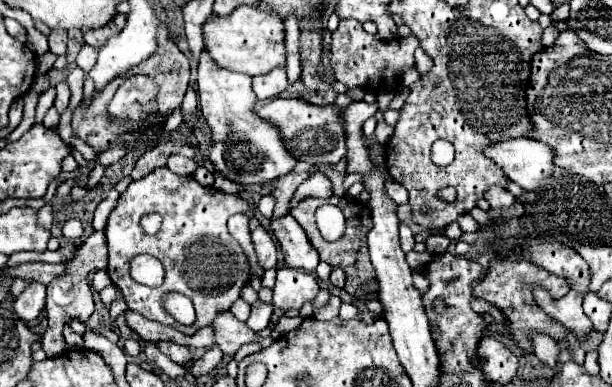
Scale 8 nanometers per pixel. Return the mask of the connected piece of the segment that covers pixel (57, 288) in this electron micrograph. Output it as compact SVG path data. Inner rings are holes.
M92 232L82 246L74 252L72 260L68 260L66 270L62 276L54 278L48 284L48 298L46 298L46 314L48 314L48 328L42 336L42 350L44 352L60 352L60 332L62 326L71 319L86 322L94 312L94 300L92 300L92 288L88 284L88 272L94 268L106 268L108 264L108 244L104 232ZM58 336L58 338L56 338Z

